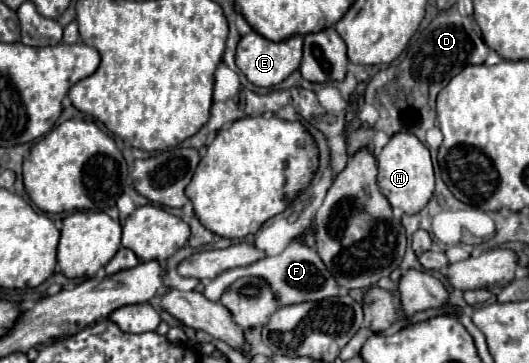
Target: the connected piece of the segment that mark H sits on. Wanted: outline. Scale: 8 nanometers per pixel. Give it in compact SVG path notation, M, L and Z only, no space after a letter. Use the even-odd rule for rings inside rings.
M407 132L393 134L387 146L377 156L377 164L379 164L379 174L377 174L379 190L393 208L401 208L405 214L415 214L427 206L435 188L435 176L429 150L425 144L419 142L415 134Z

